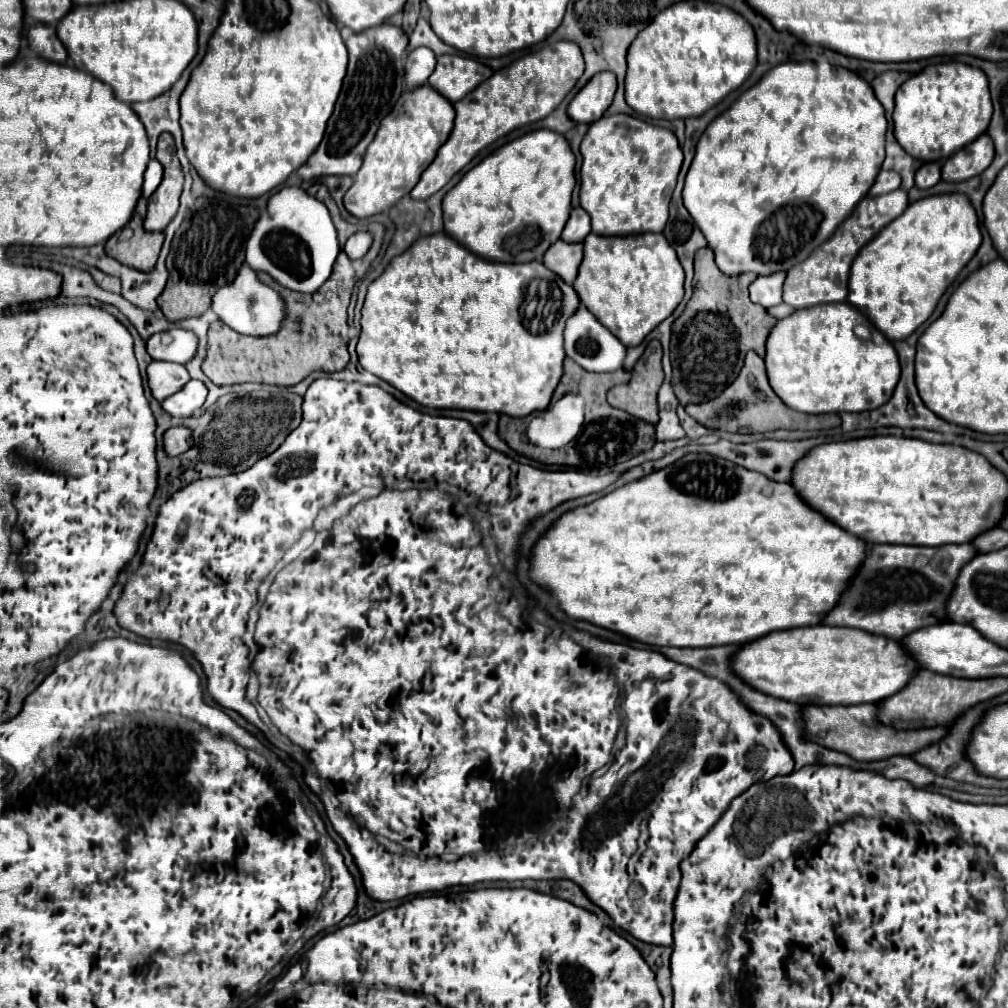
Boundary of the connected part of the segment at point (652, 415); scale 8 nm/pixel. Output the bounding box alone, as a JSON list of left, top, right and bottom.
[608,340,664,426]

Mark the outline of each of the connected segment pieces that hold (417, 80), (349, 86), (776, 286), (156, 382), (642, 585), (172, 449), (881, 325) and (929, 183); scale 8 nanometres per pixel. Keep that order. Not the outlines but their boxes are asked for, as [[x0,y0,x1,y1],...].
[[406,48,436,88],[298,22,408,180],[750,272,786,308],[146,360,190,402],[530,454,872,648],[164,426,192,456],[848,194,982,340],[916,162,940,190]]

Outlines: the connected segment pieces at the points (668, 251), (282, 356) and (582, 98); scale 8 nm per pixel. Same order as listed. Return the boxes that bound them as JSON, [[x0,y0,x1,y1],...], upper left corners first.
[[574,234,684,346],[202,250,356,386],[568,72,616,124]]

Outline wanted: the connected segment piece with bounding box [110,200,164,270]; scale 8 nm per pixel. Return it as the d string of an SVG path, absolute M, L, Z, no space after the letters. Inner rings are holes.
M140 200L132 220L128 222L128 228L134 232L132 238L124 242L116 242L110 248L112 258L116 258L118 262L134 270L152 270L154 268L160 248L162 248L162 238L164 238L162 232L146 232L142 228L144 214L146 214L146 200ZM150 248L152 248L152 254L150 254Z

